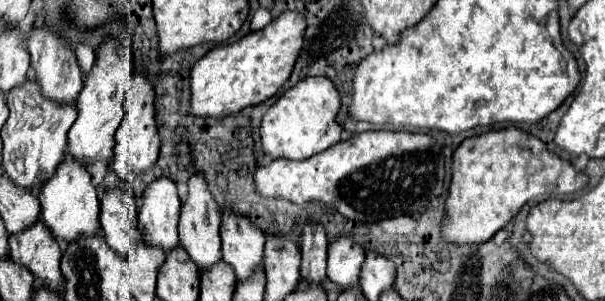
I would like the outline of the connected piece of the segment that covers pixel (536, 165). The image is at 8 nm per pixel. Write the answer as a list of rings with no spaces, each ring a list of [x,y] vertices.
[[[509,126],[503,130],[491,130],[473,138],[467,138],[459,144],[453,154],[453,178],[449,186],[449,198],[445,208],[445,224],[443,224],[443,240],[453,244],[483,244],[497,230],[501,230],[525,202],[537,196],[569,196],[581,190],[587,184],[587,174],[575,170],[575,166],[547,150],[545,144],[533,136],[523,132],[521,128]]]

